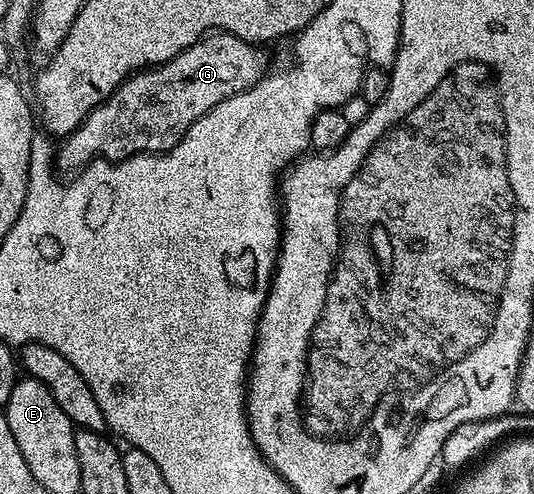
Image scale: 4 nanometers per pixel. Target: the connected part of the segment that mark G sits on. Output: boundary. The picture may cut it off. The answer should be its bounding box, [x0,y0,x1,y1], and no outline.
[57,31,268,171]

